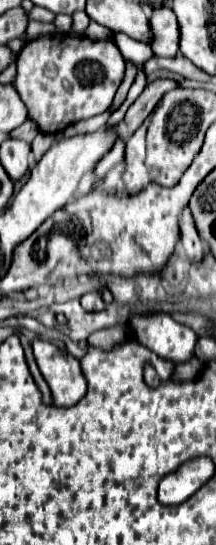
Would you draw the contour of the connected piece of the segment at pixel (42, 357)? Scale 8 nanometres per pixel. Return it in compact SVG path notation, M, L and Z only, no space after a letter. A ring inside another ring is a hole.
M33 340L33 354L37 366L53 392L55 406L73 406L87 392L87 380L81 372L81 364L67 350L57 348L49 340Z

